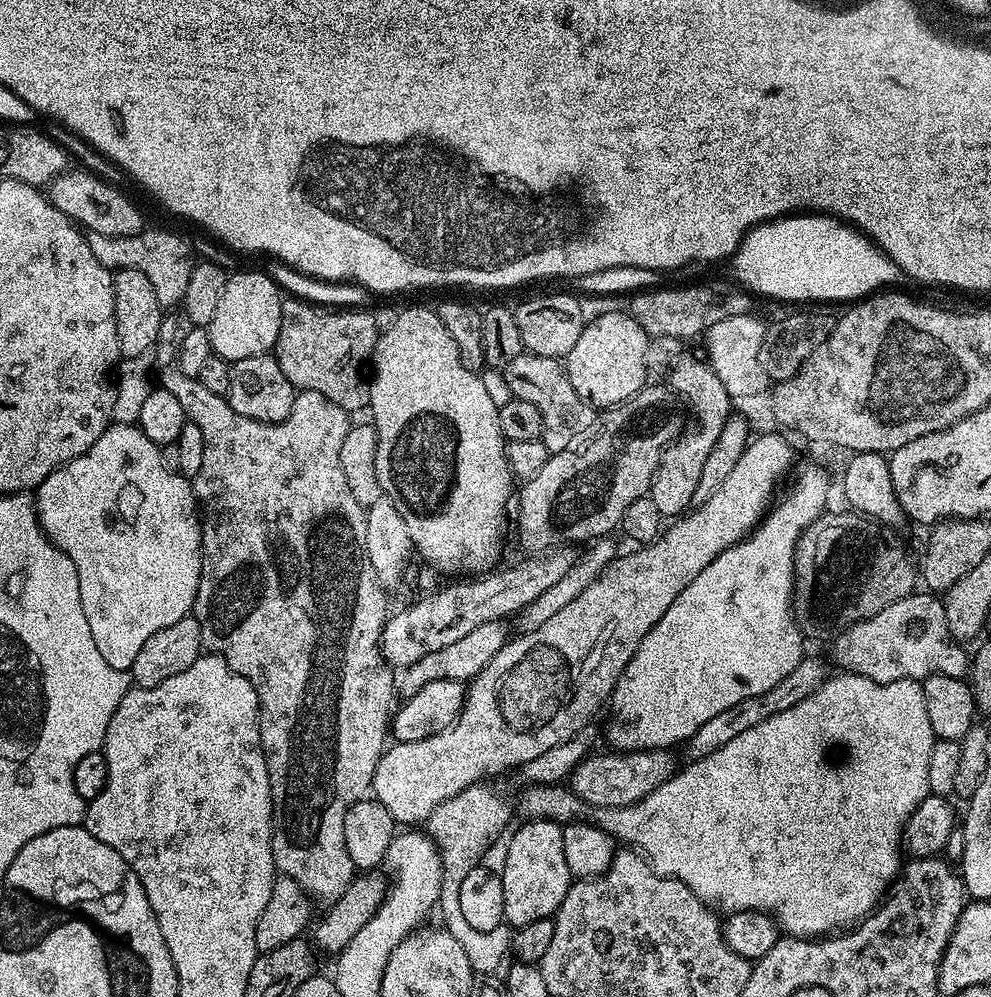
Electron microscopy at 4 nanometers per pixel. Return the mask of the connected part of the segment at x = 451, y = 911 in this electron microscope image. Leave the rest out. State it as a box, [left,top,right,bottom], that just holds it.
[426,782,513,974]

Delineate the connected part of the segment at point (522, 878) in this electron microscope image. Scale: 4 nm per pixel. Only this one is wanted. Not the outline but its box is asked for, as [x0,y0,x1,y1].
[498,818,574,929]

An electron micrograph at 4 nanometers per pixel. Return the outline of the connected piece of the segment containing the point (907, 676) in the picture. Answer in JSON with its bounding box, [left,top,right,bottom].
[831,590,970,684]

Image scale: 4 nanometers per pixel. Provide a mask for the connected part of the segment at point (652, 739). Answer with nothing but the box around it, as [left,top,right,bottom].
[608,464,829,752]

